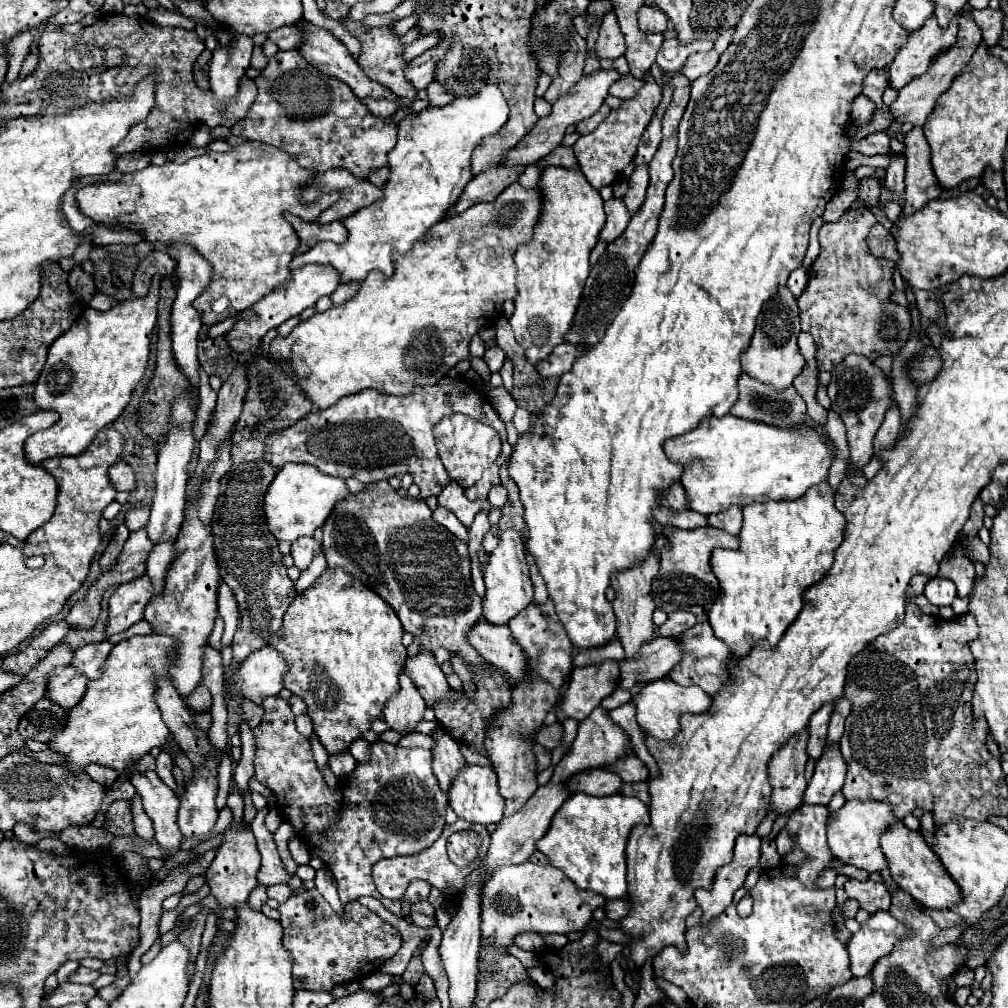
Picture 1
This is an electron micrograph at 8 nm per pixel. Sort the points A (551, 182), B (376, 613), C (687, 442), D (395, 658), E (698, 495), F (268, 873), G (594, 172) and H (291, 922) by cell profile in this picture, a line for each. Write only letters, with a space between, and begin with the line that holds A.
A
B D
C E
F
G
H

